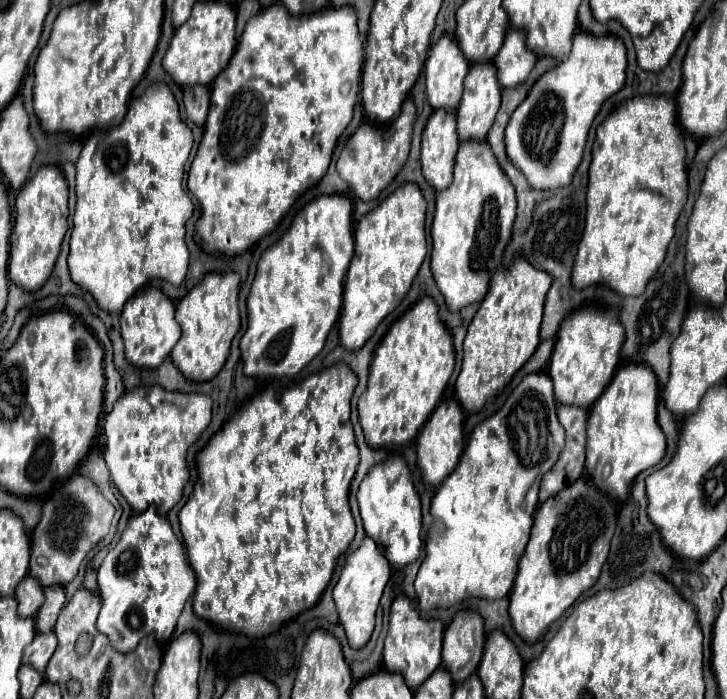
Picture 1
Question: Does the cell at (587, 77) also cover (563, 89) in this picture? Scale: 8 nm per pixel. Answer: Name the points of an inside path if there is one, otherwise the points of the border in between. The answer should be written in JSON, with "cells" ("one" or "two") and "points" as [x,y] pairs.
{"cells":"one","points":[[575,83]]}

